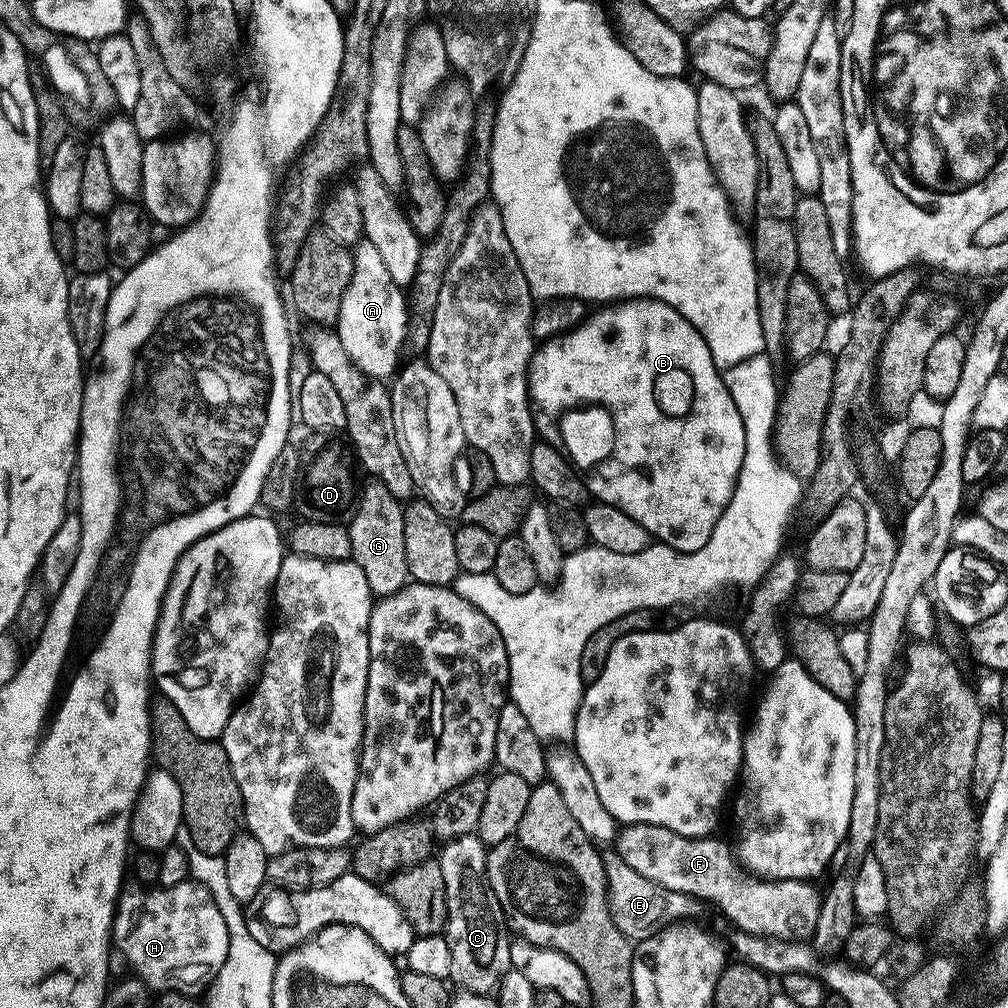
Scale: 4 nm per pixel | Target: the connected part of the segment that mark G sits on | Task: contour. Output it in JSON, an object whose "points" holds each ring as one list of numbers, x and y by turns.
{"points":[[372,483,363,485,360,505,347,530,352,543,351,561,360,567,362,574,366,574,373,597,379,598,403,588,410,577,404,541,404,508,384,483]]}

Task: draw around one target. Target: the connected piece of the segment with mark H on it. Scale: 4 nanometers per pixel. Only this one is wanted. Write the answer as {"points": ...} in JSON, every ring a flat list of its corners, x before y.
{"points":[[195,882,169,888,135,887,125,887,116,897,111,935,115,947,120,947,136,971,133,973,156,994,193,994,200,987,211,985,228,953,226,922,222,922,212,895]]}

